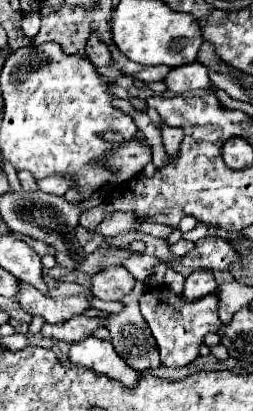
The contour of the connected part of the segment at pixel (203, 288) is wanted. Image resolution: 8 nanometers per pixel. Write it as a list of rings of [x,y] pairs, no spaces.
[[[195,270],[185,280],[183,296],[187,300],[199,300],[199,298],[215,292],[215,288],[217,288],[217,282],[215,282],[211,270]]]

